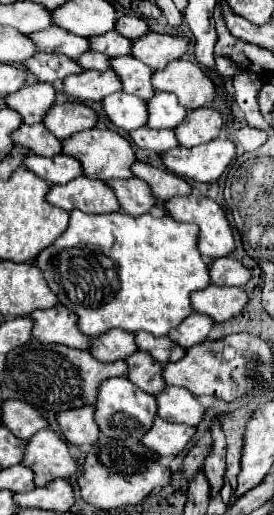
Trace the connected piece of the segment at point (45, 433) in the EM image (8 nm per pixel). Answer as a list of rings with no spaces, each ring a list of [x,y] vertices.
[[[41,429],[27,441],[21,463],[35,473],[35,487],[57,477],[71,477],[77,471],[77,461],[69,455],[67,443],[51,429]]]

